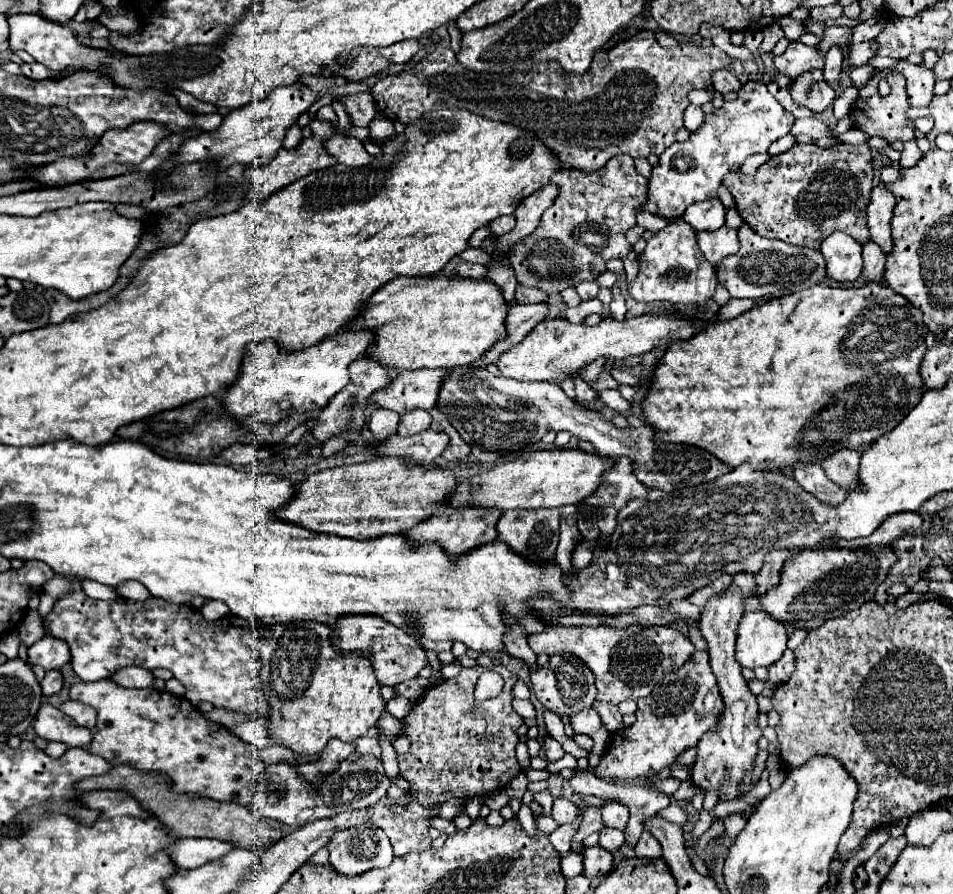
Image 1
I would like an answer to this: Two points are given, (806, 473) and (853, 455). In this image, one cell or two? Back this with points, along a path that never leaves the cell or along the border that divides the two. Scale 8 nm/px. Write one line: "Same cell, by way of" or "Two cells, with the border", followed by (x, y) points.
Two cells, with the border (821, 463), (826, 476), (832, 482), (845, 489)

